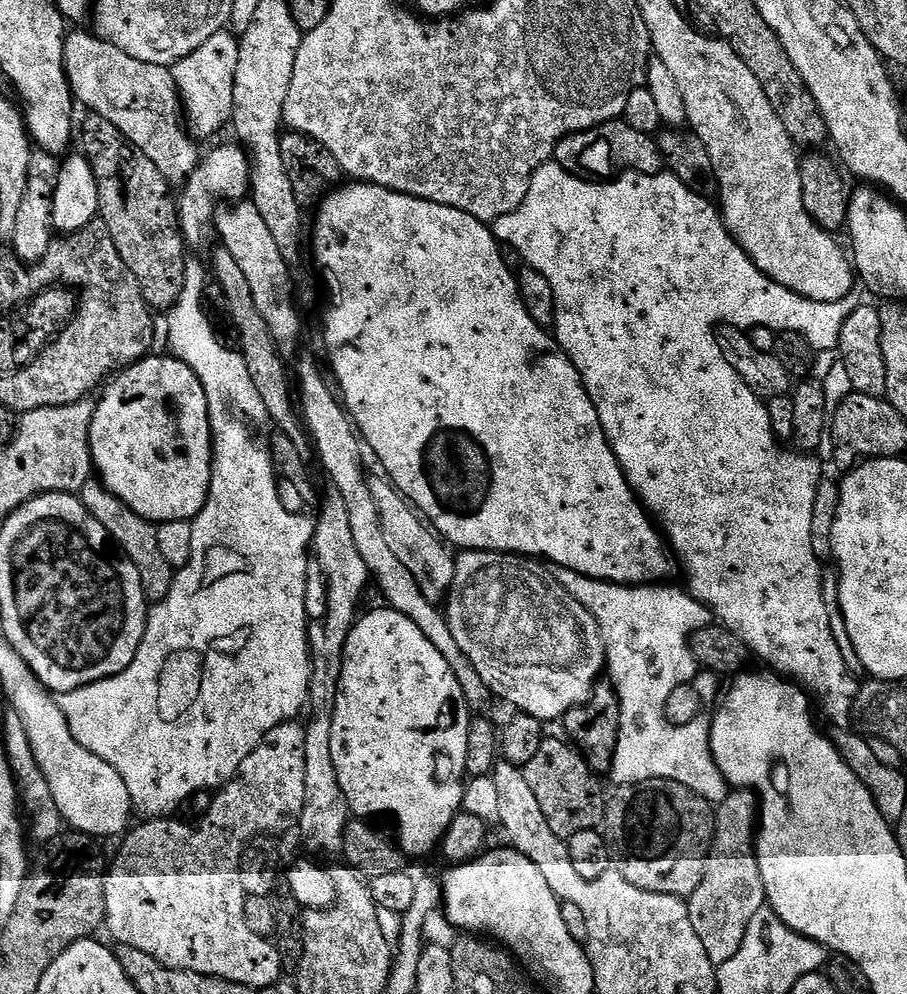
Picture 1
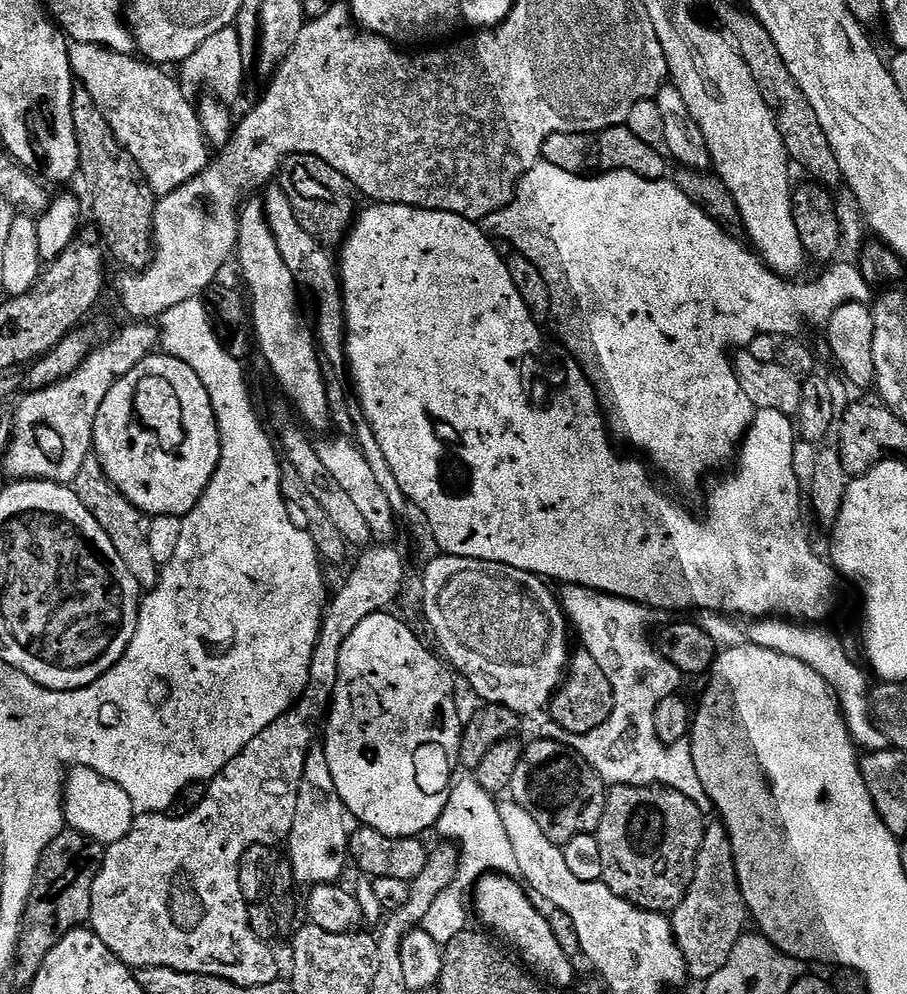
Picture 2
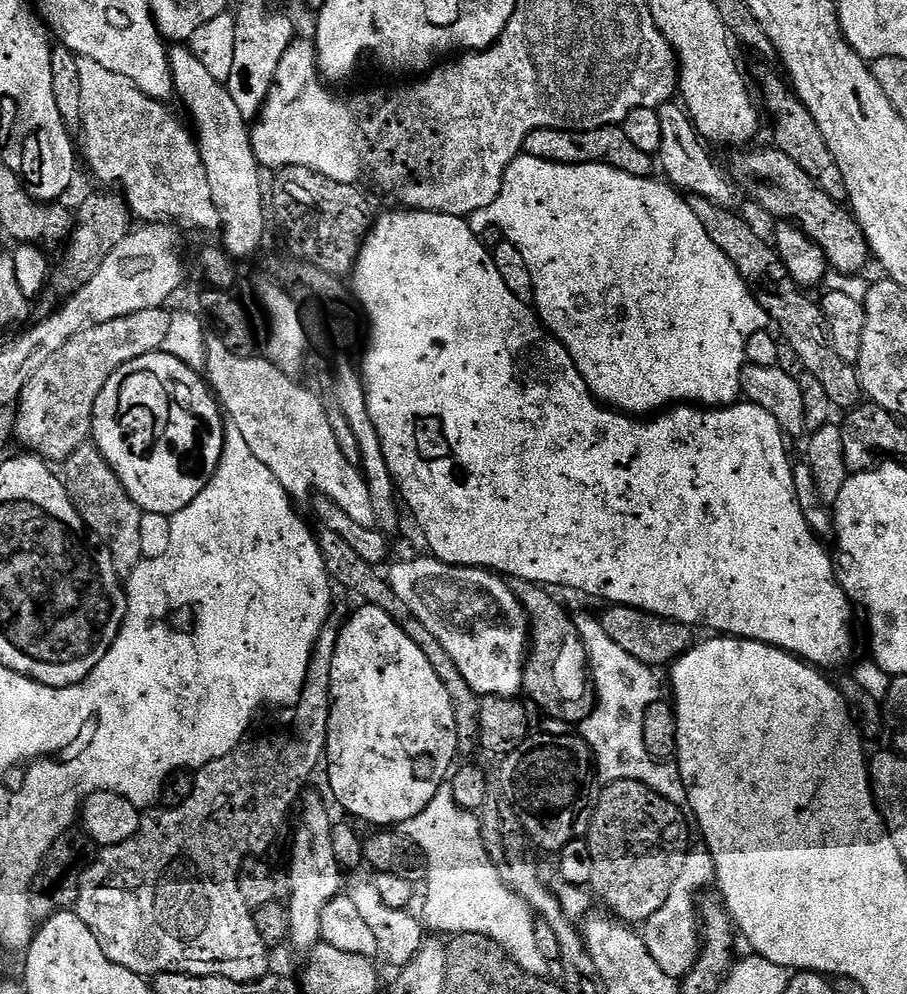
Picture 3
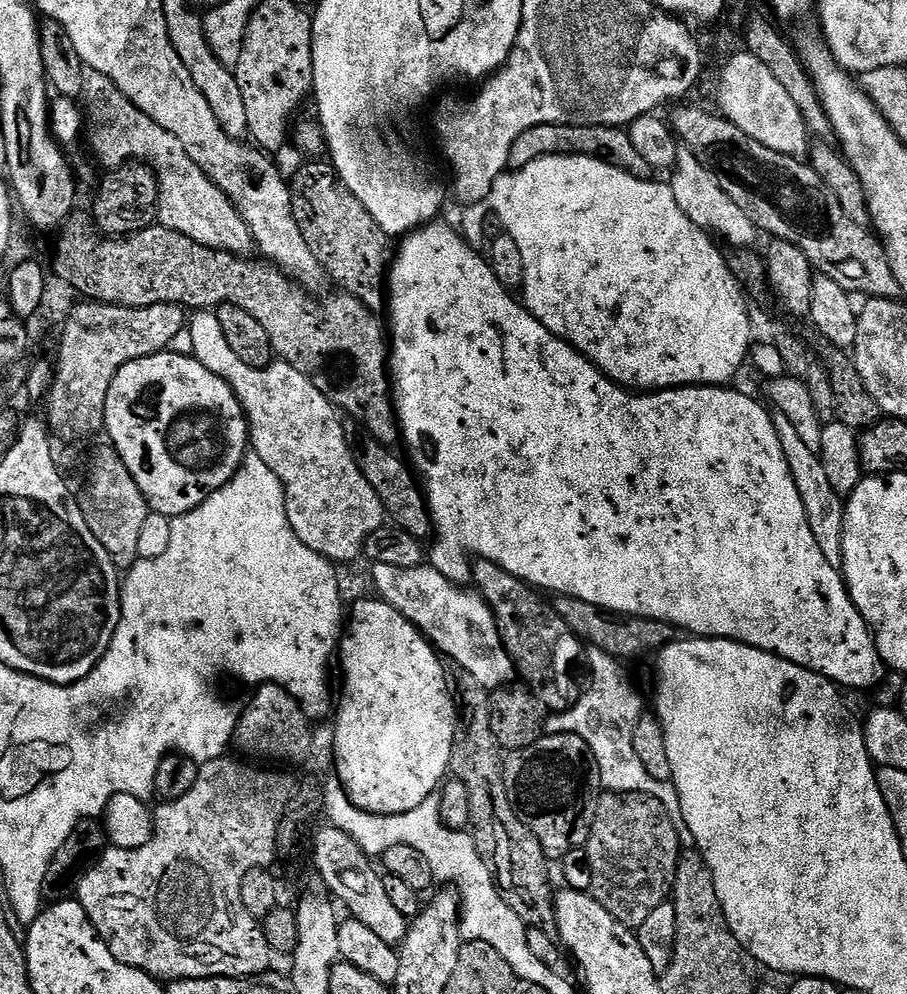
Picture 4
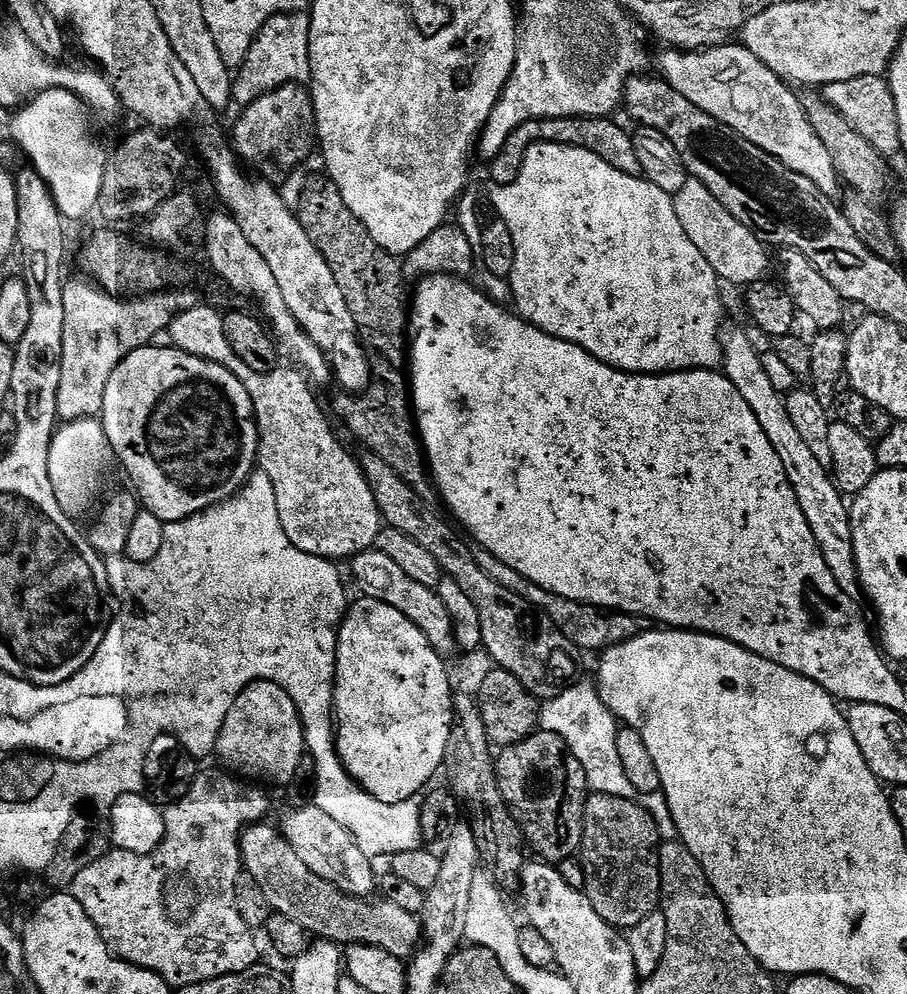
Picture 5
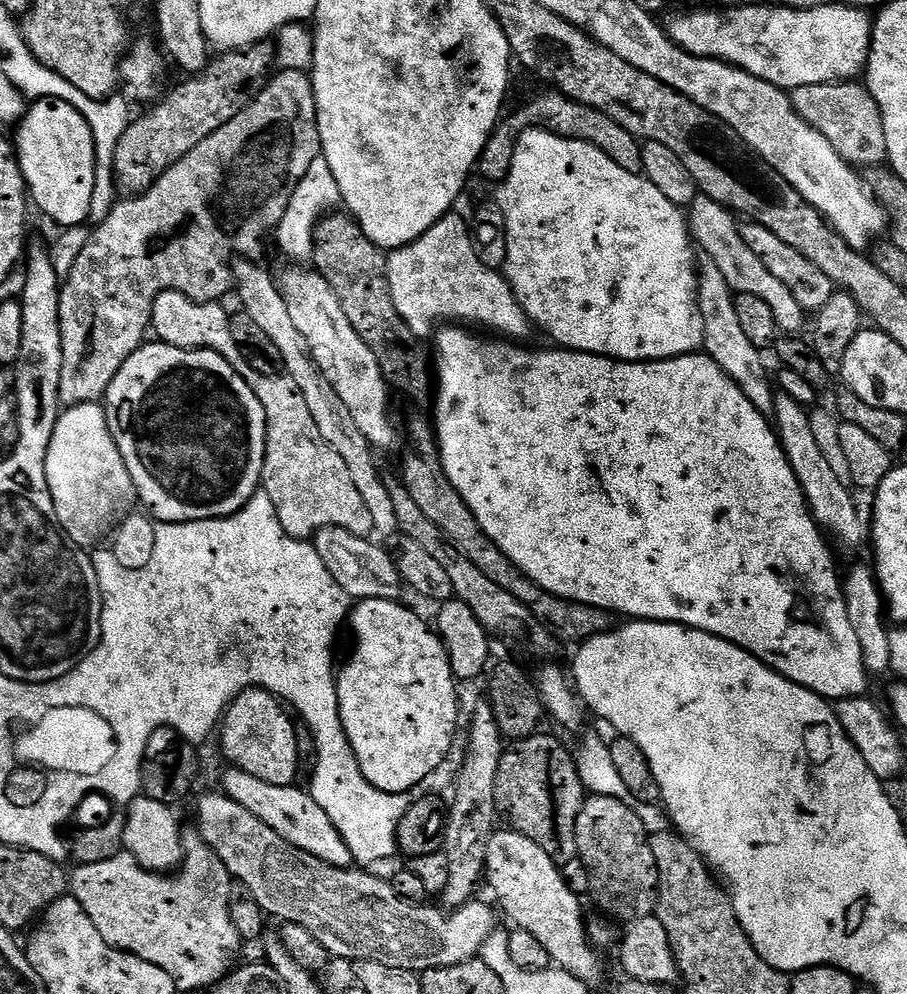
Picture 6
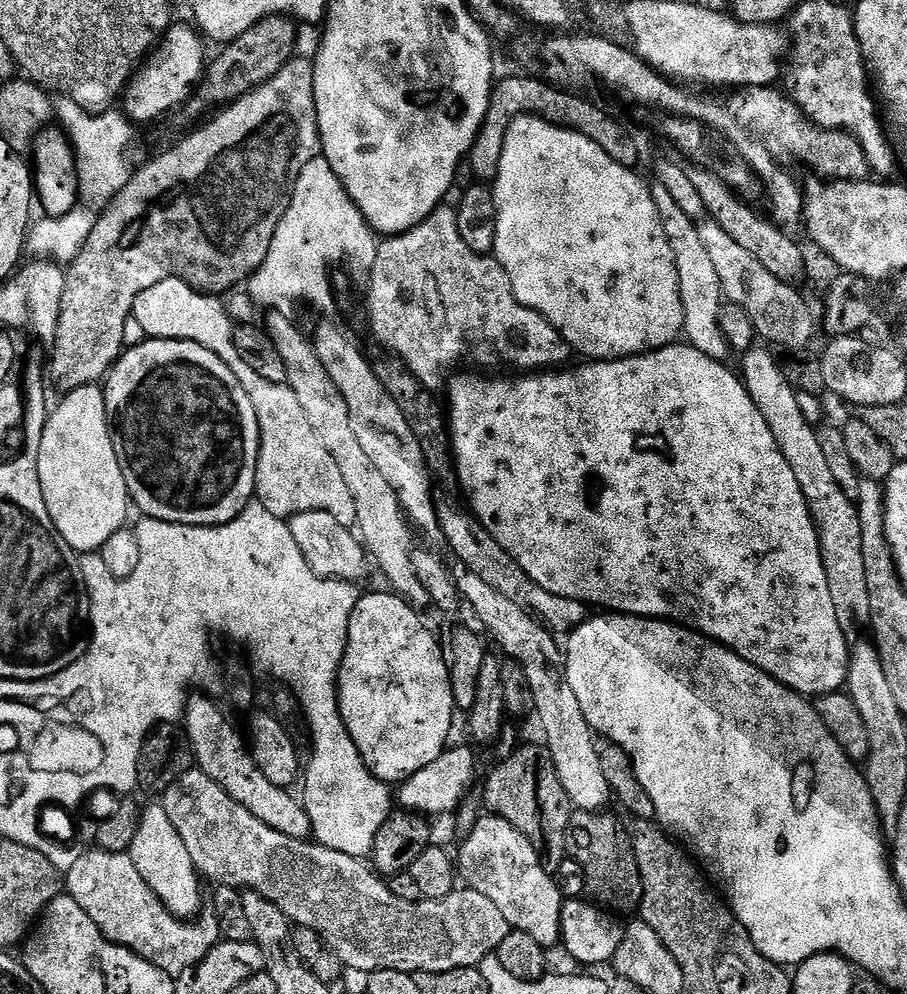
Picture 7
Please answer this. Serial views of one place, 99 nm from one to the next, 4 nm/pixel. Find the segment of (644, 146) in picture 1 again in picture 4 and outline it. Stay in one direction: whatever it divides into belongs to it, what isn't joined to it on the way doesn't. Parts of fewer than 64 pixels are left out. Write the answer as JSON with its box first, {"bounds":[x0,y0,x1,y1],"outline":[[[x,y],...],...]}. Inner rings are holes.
{"bounds":[508,124,654,180],"outline":[[[543,124],[526,130],[521,134],[518,142],[510,146],[508,168],[513,172],[530,166],[530,162],[538,162],[538,158],[547,156],[589,156],[595,160],[606,162],[626,174],[639,180],[651,180],[654,170],[642,154],[630,142],[627,131],[623,127],[611,128],[610,126],[566,126],[565,124]]]}

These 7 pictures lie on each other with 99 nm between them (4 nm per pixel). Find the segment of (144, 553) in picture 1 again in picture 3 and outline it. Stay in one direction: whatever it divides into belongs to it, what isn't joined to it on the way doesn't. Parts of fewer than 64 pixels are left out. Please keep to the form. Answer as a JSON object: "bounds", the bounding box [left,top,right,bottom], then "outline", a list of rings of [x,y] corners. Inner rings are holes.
{"bounds":[65,442,143,580],"outline":[[[94,442],[82,445],[65,461],[65,487],[89,531],[107,542],[114,566],[123,580],[137,569],[143,560],[142,518],[143,509],[130,498],[117,472],[112,468],[99,447]]]}

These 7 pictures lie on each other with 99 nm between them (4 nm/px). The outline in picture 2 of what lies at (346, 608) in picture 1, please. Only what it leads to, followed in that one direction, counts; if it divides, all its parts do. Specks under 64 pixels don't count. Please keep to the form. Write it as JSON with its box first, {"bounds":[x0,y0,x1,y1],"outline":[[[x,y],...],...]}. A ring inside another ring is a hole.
{"bounds":[286,746,350,886],"outline":[[[314,746],[308,751],[306,758],[306,770],[302,774],[302,786],[298,796],[298,810],[294,810],[294,826],[290,830],[286,847],[288,856],[292,859],[291,875],[297,885],[313,886],[318,884],[334,884],[341,878],[344,867],[349,867],[350,853],[348,842],[350,839],[350,817],[342,798],[338,794],[338,786],[334,786],[334,774],[330,774],[330,762],[326,760],[323,747]]]}

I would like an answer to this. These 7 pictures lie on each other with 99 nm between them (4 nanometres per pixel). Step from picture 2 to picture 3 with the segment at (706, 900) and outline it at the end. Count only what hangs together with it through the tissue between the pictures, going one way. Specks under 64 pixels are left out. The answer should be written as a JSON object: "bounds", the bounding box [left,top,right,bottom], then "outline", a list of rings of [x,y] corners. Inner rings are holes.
{"bounds":[642,850,716,978],"outline":[[[707,850],[689,851],[686,866],[682,870],[682,874],[678,874],[678,882],[674,882],[674,890],[670,890],[670,898],[666,898],[666,906],[662,906],[662,910],[658,910],[658,914],[654,914],[649,920],[644,921],[642,935],[646,946],[650,950],[654,962],[658,962],[658,966],[662,966],[662,970],[666,970],[666,974],[683,978],[700,959],[702,924],[698,919],[698,897],[708,890],[703,890],[703,888],[711,885],[713,887],[716,883],[716,866],[711,852]]]}

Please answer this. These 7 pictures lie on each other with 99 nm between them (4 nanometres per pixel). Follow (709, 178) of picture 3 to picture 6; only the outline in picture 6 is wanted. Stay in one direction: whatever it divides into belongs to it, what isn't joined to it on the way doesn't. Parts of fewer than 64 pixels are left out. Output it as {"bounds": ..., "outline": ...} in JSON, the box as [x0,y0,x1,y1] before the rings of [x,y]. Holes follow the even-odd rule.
{"bounds":[686,194,806,334],"outline":[[[703,194],[697,195],[696,199],[686,208],[686,219],[690,229],[690,236],[697,245],[704,247],[703,255],[716,263],[718,270],[722,270],[722,278],[736,294],[752,294],[754,298],[760,298],[766,302],[766,306],[772,311],[772,317],[777,329],[784,334],[796,334],[804,324],[806,313],[802,306],[798,306],[798,301],[794,299],[794,294],[766,270],[766,266],[746,246],[744,239],[740,237],[740,230],[733,213],[729,212],[723,204],[714,202],[710,197]]]}

